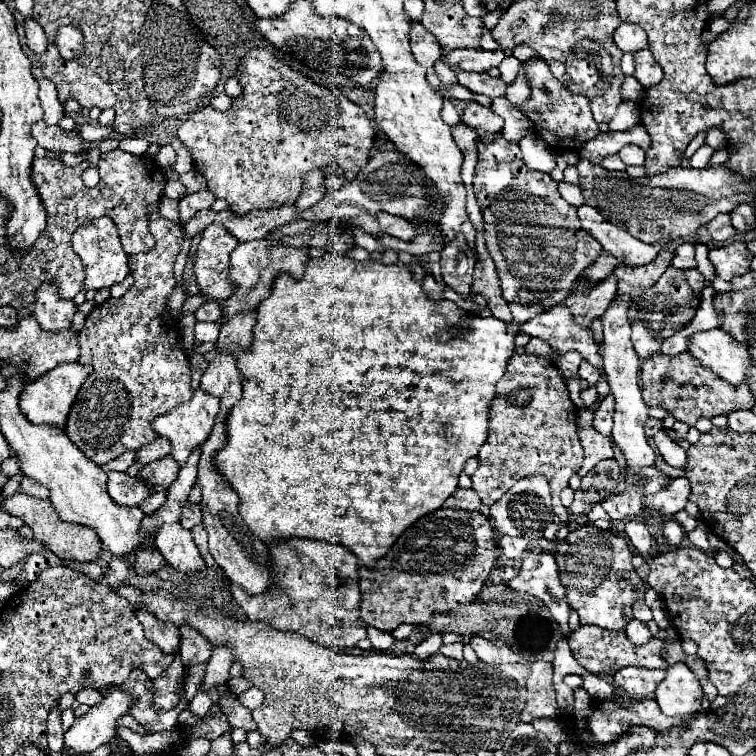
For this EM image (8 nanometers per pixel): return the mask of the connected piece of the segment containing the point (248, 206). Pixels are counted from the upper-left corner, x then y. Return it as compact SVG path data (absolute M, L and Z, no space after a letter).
M251 49L239 65L239 81L243 85L241 97L233 99L227 111L205 107L193 113L179 127L179 139L189 147L195 169L207 179L207 189L217 199L225 199L233 213L247 213L253 209L273 209L295 203L303 177L317 167L341 167L343 171L359 173L369 161L377 131L367 119L365 111L349 101L339 91L317 85L309 77L293 71L283 59L277 59L269 49Z

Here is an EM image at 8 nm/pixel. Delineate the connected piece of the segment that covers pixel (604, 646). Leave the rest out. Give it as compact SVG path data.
M581 625L577 631L573 631L569 637L569 647L575 655L575 659L591 673L595 675L613 675L613 671L621 667L647 667L647 669L667 669L667 661L663 657L665 641L653 637L645 645L633 645L629 643L625 631L607 631L593 625Z

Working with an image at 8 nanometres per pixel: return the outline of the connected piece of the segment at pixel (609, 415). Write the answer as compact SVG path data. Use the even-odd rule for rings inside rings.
M609 393L601 407L595 411L595 421L593 427L601 433L601 435L611 435L611 427L613 427L613 413L615 413L615 397Z

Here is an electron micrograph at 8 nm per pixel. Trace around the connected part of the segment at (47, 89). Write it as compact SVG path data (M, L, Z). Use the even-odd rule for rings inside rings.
M41 79L41 81L39 81L39 101L41 101L41 107L43 107L43 111L45 111L43 121L45 121L47 125L57 125L57 123L65 117L63 105L61 105L61 101L57 99L57 91L55 91L53 83L49 83L47 79Z

